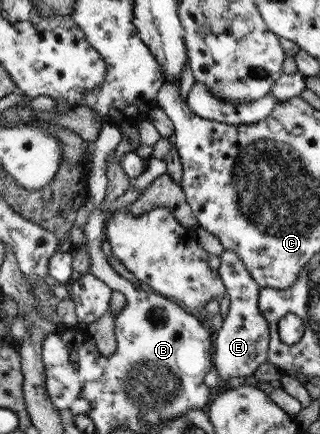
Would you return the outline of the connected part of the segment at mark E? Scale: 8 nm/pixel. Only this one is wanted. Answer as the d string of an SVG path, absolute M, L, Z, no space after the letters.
M224 250L218 272L226 286L227 295L230 295L230 305L222 326L213 331L212 361L220 387L227 388L228 383L232 383L236 377L250 377L260 363L268 362L270 330L258 305L261 285L250 277L242 259L234 251Z

